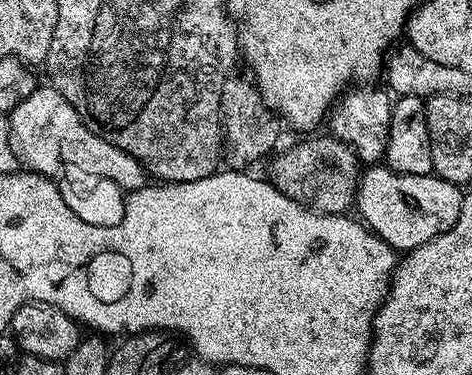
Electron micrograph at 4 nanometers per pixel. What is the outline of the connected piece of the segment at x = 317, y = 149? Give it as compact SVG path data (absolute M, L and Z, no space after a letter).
M324 133L321 139L312 138L316 137L301 138L290 150L280 151L271 160L271 163L273 163L270 182L287 199L298 201L303 207L310 208L311 211L319 211L326 215L342 215L351 212L356 201L356 188L362 174L362 163L360 159L357 158L356 152L351 147L343 143L340 139L333 138L331 134Z

